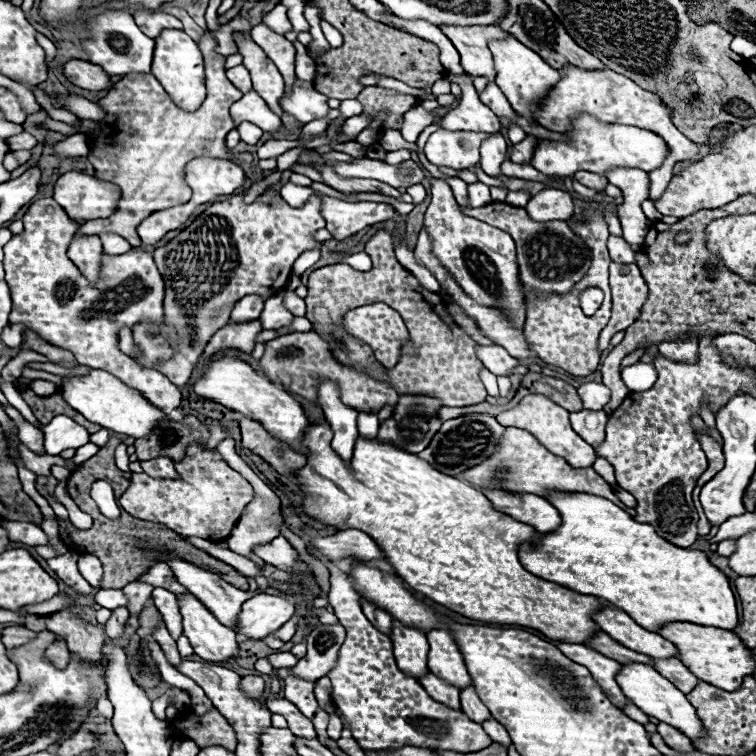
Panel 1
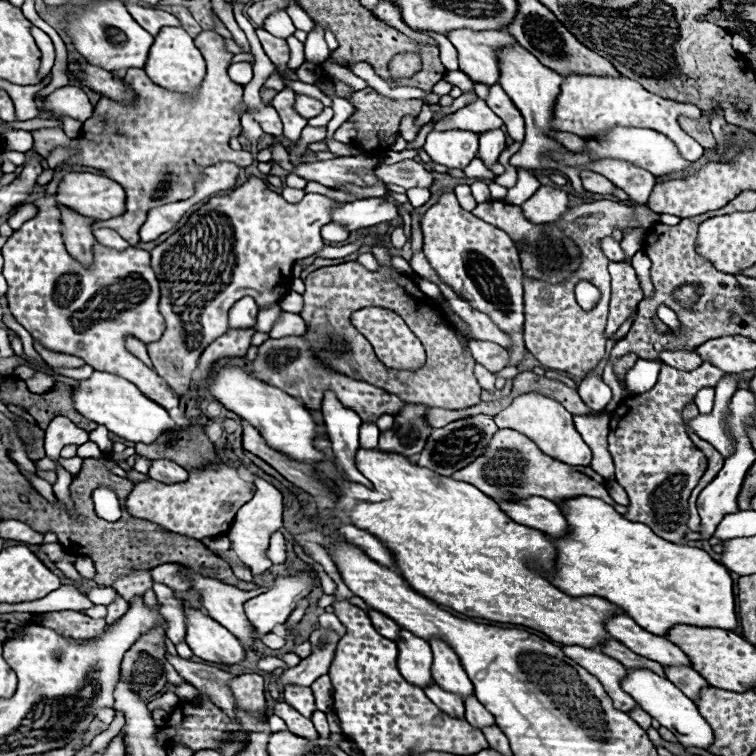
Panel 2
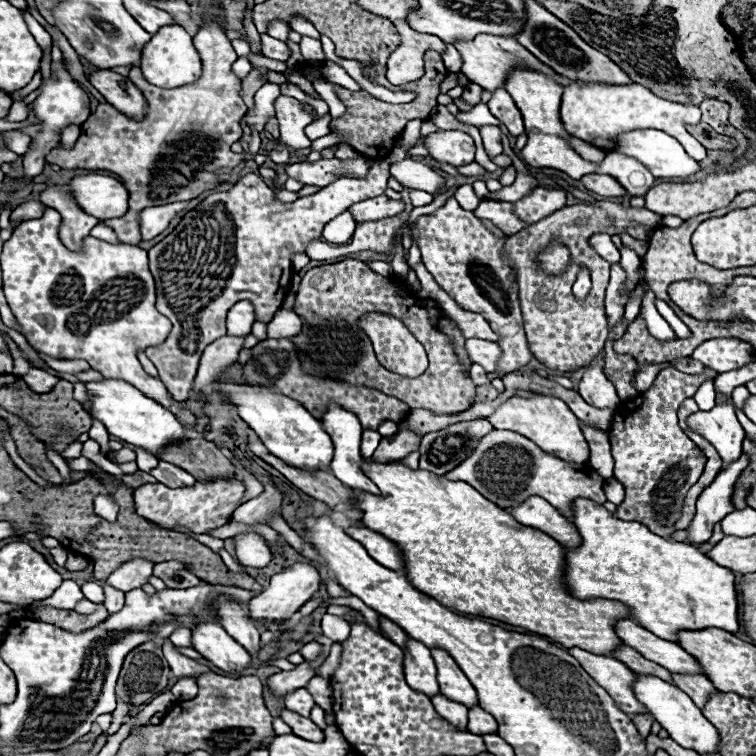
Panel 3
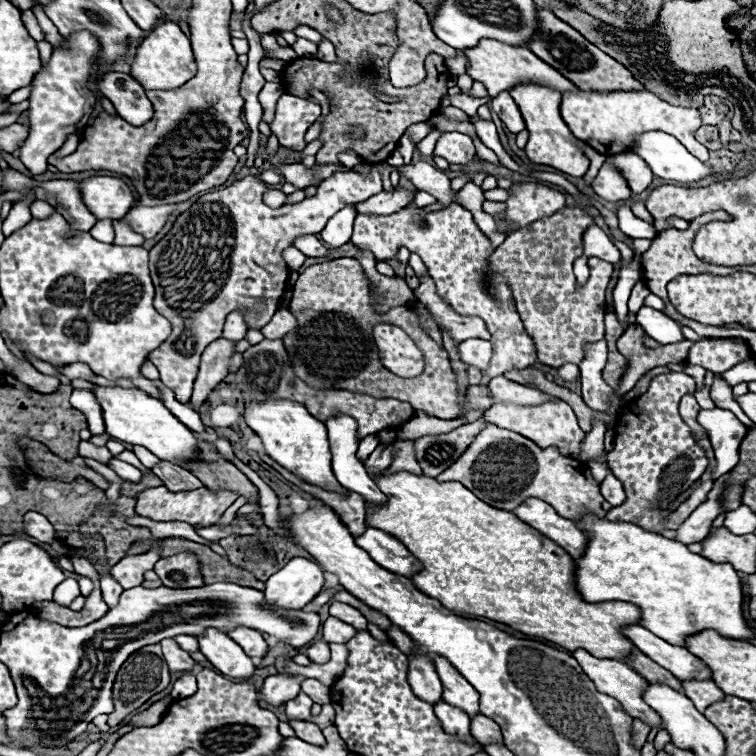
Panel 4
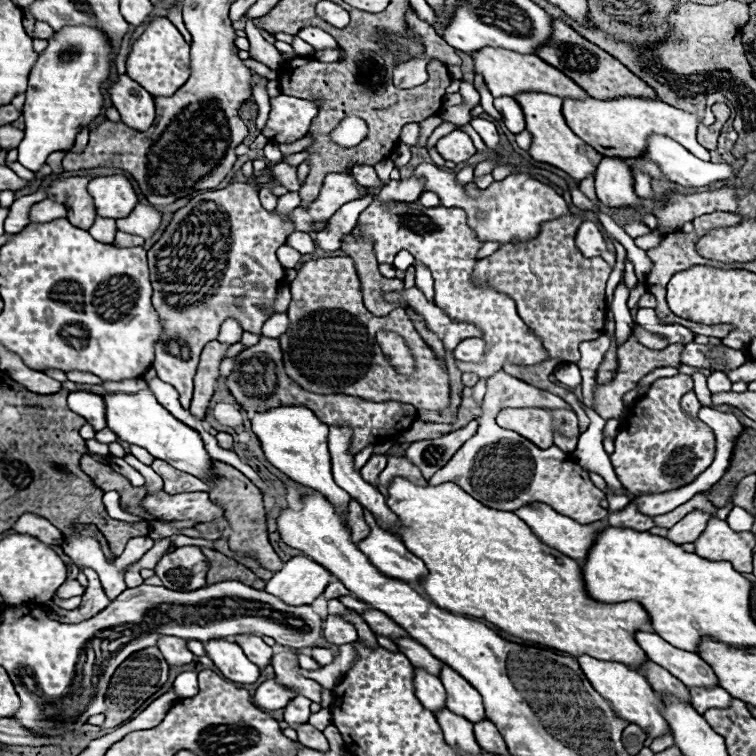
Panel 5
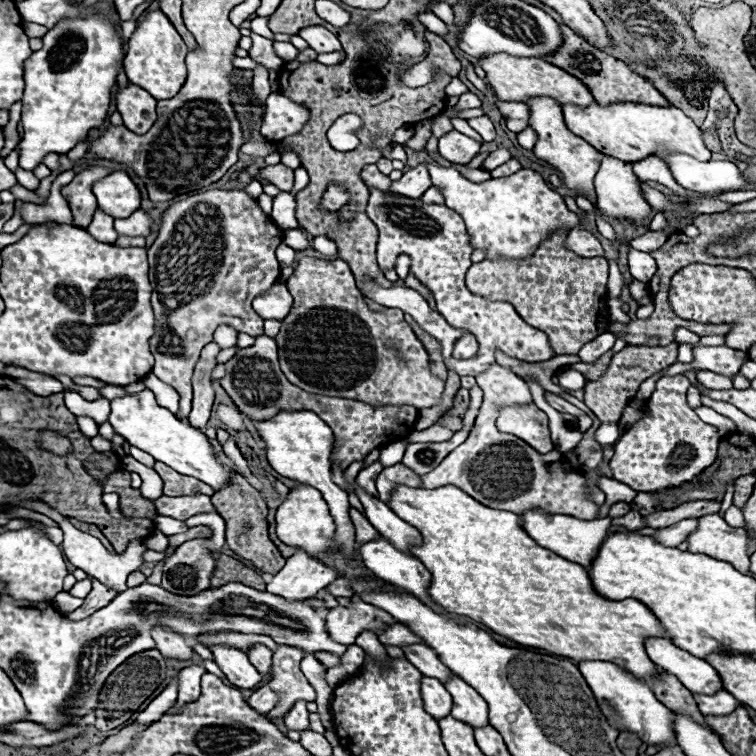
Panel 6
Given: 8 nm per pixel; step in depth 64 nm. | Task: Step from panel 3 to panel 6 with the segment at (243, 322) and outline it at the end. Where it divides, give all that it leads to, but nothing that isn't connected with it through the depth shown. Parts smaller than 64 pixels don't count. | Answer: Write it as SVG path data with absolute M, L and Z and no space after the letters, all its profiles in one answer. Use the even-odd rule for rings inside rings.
M222 324L216 334L214 334L214 342L220 346L220 348L230 348L230 346L236 346L236 340L238 340L238 332L228 326L228 324Z

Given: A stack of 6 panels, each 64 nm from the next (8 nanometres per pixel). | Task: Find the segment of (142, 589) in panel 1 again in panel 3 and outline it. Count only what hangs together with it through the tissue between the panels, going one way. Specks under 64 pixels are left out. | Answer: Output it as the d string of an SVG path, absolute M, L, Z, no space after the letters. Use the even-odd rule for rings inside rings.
M130 560L122 564L106 582L114 588L120 588L122 592L130 592L136 588L142 588L148 584L148 578L152 576L152 562L148 560Z

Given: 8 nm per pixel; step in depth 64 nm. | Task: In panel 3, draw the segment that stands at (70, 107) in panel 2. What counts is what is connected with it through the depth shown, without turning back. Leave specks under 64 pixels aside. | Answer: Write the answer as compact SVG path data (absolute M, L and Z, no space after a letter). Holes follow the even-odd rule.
M66 68L58 70L58 76L60 76L58 82L48 80L46 84L42 84L38 88L40 96L32 102L34 114L36 114L36 120L38 120L42 132L36 140L32 140L28 152L24 154L24 178L28 178L28 180L38 176L44 170L44 164L46 164L44 156L46 156L46 152L50 152L58 144L62 128L68 126L68 124L82 124L90 116L90 98L88 98L88 94L72 80L72 76L68 74Z

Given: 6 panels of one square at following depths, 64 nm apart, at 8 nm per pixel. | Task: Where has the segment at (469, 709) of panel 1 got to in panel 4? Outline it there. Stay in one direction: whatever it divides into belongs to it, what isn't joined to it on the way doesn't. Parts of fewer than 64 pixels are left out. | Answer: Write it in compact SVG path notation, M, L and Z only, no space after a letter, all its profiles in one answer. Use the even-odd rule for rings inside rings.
M476 714L476 716L470 716L472 724L470 724L470 732L472 736L480 742L480 744L488 744L488 742L502 742L502 734L500 734L500 726L484 716L484 714Z

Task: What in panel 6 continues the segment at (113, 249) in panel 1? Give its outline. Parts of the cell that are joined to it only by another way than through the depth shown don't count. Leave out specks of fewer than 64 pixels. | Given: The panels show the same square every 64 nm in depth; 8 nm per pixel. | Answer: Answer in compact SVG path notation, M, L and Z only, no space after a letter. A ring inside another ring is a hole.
M96 212L94 214L94 220L90 222L90 226L86 228L98 242L104 242L104 244L114 244L116 242L116 238L118 238L118 234L116 234L116 230L112 228L112 220L114 218L110 218L110 216L106 216L104 212Z

